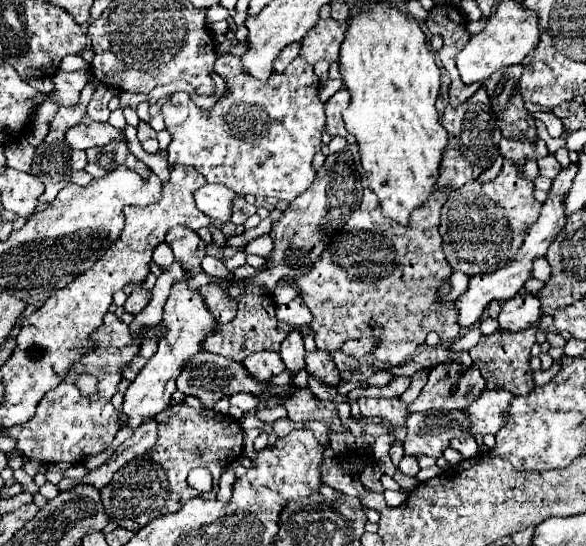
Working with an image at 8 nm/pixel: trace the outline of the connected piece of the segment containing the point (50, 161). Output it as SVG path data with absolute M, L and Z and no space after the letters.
M92 83L86 84L80 94L79 103L76 106L70 106L70 108L60 108L56 118L52 120L52 126L50 126L50 132L48 136L44 138L44 144L40 144L36 148L36 154L34 154L34 160L32 160L32 174L38 176L42 180L42 184L46 186L44 190L44 196L40 196L40 202L52 202L56 198L56 194L70 184L70 172L72 172L72 166L70 166L70 154L72 154L72 148L68 148L66 144L66 132L68 128L80 124L80 120L83 119L87 112L87 105L90 102L95 87Z

